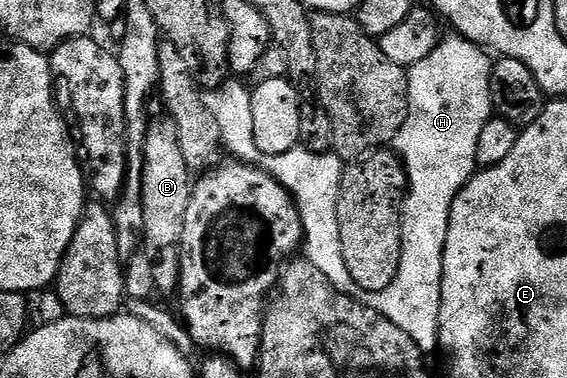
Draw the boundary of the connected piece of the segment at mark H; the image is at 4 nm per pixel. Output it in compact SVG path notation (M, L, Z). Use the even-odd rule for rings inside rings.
M451 35L452 37L445 36L441 40L439 47L426 59L422 59L422 63L418 63L415 67L408 69L408 118L406 123L402 123L400 132L396 135L394 142L395 152L398 154L401 161L404 162L404 169L408 172L408 191L406 194L406 224L404 225L404 247L402 249L402 259L400 260L400 270L394 279L394 283L390 283L390 287L386 287L386 291L378 291L372 293L360 288L354 281L354 277L350 273L348 265L342 248L341 241L341 225L340 225L340 195L341 183L344 178L344 171L346 168L345 160L333 151L330 153L316 153L312 152L304 146L296 146L290 151L283 152L282 155L270 156L264 153L257 147L254 141L254 111L252 103L251 90L244 87L238 79L229 79L225 81L219 88L205 94L204 102L214 115L215 123L218 125L220 139L224 144L225 150L233 158L244 161L249 165L255 165L256 168L262 168L267 171L271 177L275 178L277 182L284 189L287 189L291 195L296 198L296 205L299 207L300 218L304 225L304 255L305 258L314 263L314 267L325 275L326 279L330 280L331 285L338 291L342 291L348 297L352 297L355 301L362 302L363 305L368 305L374 311L378 311L382 315L386 315L386 319L390 319L390 323L398 323L398 327L402 327L402 331L406 331L406 335L410 335L410 339L414 339L414 343L418 343L418 347L425 355L432 355L432 352L437 352L440 344L440 292L442 291L442 263L444 262L444 252L446 251L446 231L450 227L450 211L452 204L457 195L462 191L462 187L471 179L477 172L478 166L476 163L476 152L478 151L478 139L482 136L482 127L486 127L486 123L492 116L494 116L494 106L492 103L492 67L494 64L493 58L480 46L475 45L474 42L468 41L467 38L459 35Z

